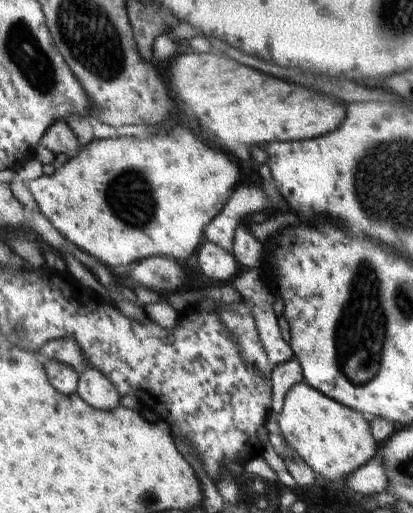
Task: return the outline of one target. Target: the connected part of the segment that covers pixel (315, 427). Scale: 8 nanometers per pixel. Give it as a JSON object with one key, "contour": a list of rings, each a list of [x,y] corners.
{"contour":[[[305,381],[294,384],[285,394],[282,411],[276,419],[281,436],[322,477],[318,485],[324,491],[322,495],[337,497],[347,490],[347,476],[379,454],[380,446],[372,437],[369,423],[360,412],[326,397]]]}

